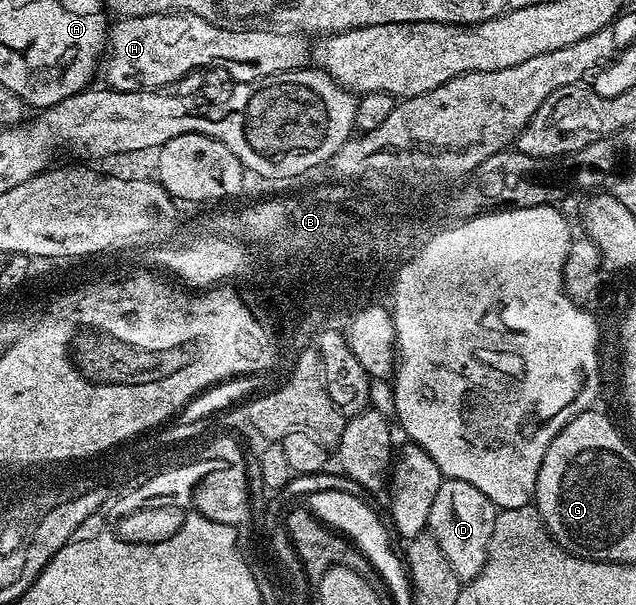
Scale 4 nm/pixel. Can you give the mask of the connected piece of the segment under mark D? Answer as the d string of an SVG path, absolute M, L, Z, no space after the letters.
M450 477L443 479L432 501L427 529L436 538L436 542L440 543L440 548L459 581L474 580L483 568L498 513L492 500L476 486Z

